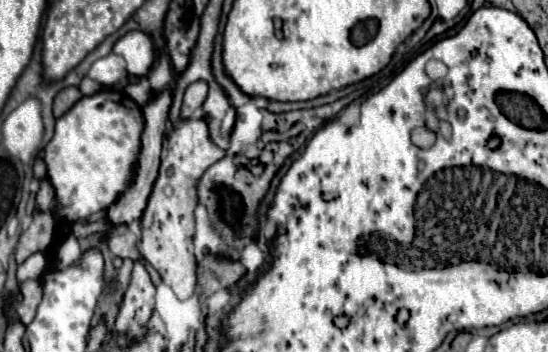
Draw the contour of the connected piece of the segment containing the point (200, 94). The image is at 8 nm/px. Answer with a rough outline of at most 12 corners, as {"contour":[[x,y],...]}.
{"contour":[[206,81],[192,83],[184,93],[182,117],[192,117],[208,95]]}

